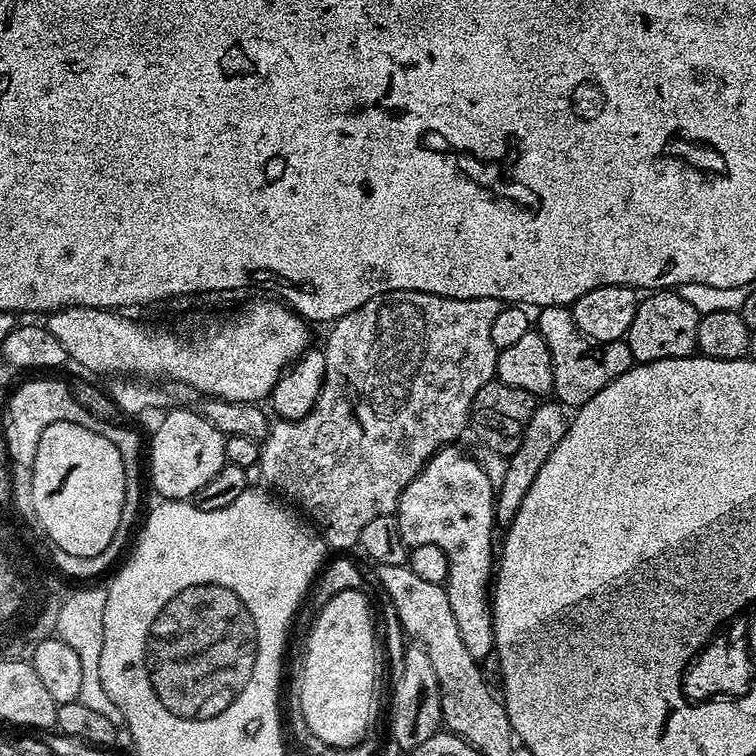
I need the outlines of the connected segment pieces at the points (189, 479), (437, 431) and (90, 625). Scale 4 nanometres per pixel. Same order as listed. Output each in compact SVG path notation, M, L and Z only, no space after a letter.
M173 408L161 416L152 436L152 488L164 500L187 501L222 470L226 438L191 408Z
M398 290L397 292L383 292L380 296L370 298L370 302L362 302L362 306L358 306L358 310L350 310L350 314L346 314L329 327L332 329L328 332L328 341L322 344L322 351L326 358L326 378L322 382L322 394L318 394L318 402L314 406L314 410L301 420L277 419L269 427L268 437L260 445L259 463L263 483L265 485L273 484L273 486L268 486L275 489L281 497L289 496L289 498L284 498L291 501L301 513L308 512L307 519L315 525L319 535L324 537L325 545L329 549L355 549L359 545L362 529L373 518L390 516L395 513L398 502L402 498L402 490L406 490L409 482L424 469L428 459L441 448L449 447L463 432L466 432L470 424L474 394L478 394L478 390L482 390L482 386L486 386L486 382L493 380L496 375L498 349L490 342L490 322L494 322L501 307L501 301L494 298L459 300L429 292Z
M77 587L71 592L71 599L67 599L59 611L57 628L55 635L66 642L78 654L82 669L82 688L79 700L82 706L94 710L97 714L103 714L105 718L110 718L117 726L123 725L122 710L114 706L114 701L110 699L110 694L102 690L102 676L98 674L98 661L102 658L102 614L106 610L106 591L100 588Z

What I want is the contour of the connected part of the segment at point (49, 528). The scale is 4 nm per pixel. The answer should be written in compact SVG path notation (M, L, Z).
M54 422L46 426L42 438L38 438L38 454L34 454L32 472L34 511L42 530L67 554L81 558L102 554L102 550L110 546L110 538L114 538L122 518L126 474L118 446L114 446L110 438L102 438L102 434L94 434L94 430L86 426L78 426L78 422Z

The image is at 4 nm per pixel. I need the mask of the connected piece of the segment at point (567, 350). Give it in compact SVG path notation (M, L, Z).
M550 306L539 309L535 315L535 331L540 333L546 346L550 346L550 362L554 374L552 392L565 409L581 408L586 402L590 402L590 398L594 398L594 394L598 394L598 390L610 386L614 378L622 378L622 374L632 368L634 361L627 339L598 342L582 334L582 330L578 330L574 322L571 307Z

